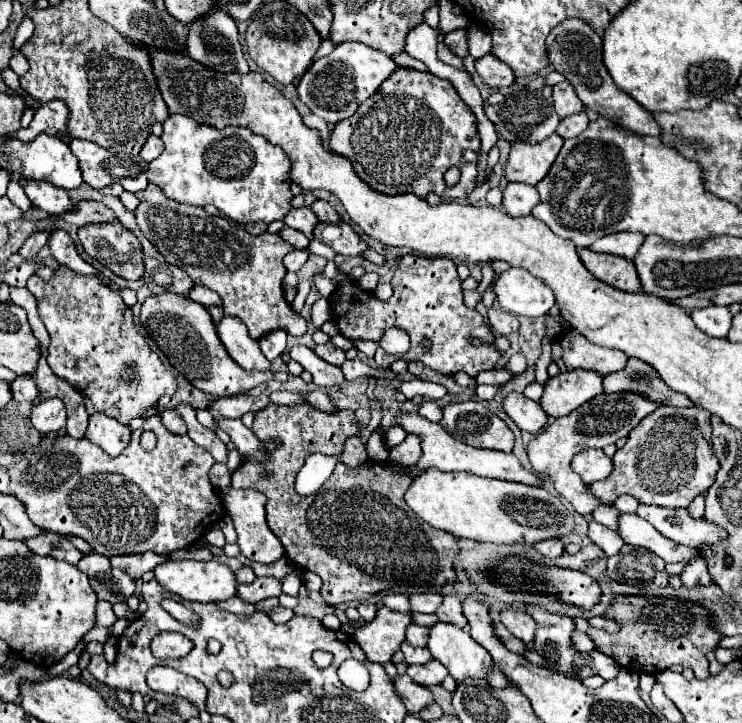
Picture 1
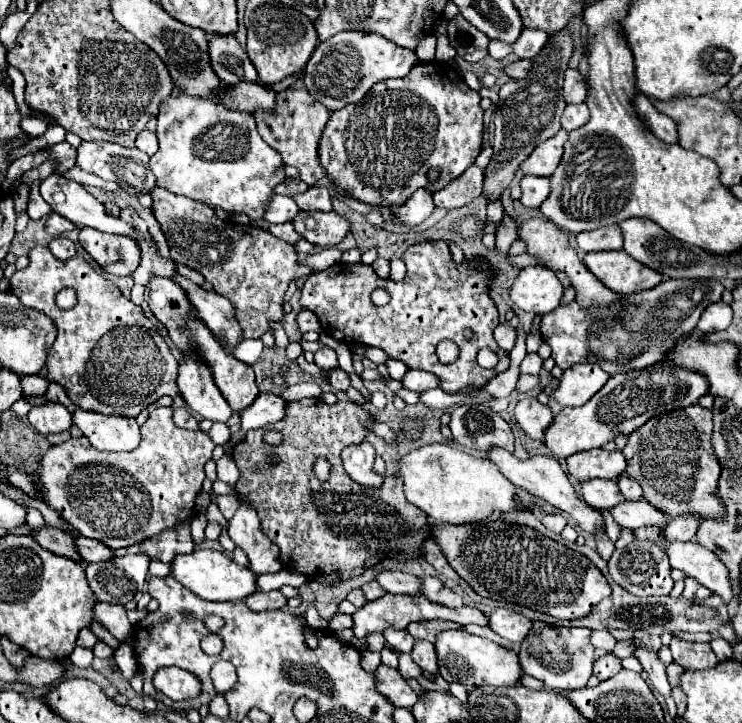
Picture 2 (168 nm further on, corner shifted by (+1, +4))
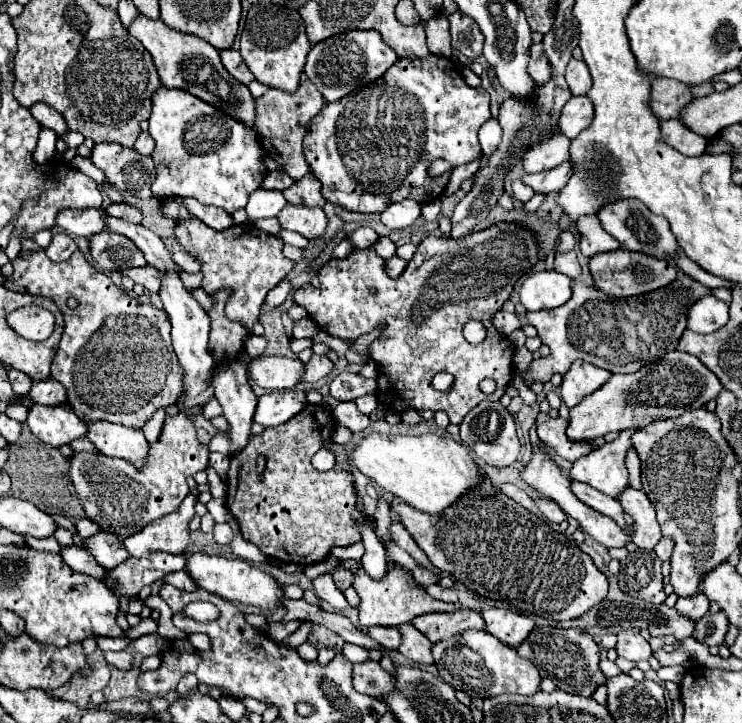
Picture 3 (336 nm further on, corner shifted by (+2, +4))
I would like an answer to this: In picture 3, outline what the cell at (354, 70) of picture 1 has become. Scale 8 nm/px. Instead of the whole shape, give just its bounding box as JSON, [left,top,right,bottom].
[306,31,398,103]

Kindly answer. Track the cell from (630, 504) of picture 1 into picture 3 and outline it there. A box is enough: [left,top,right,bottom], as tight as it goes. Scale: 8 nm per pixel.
[626,449,642,489]

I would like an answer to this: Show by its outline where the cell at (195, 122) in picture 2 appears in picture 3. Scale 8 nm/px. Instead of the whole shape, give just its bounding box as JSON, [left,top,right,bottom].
[148,89,268,213]

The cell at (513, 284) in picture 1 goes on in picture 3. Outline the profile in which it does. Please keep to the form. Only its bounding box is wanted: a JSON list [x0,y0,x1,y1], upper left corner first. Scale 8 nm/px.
[520,271,572,311]

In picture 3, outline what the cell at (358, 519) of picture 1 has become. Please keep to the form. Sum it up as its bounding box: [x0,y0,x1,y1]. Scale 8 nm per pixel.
[226,403,372,567]

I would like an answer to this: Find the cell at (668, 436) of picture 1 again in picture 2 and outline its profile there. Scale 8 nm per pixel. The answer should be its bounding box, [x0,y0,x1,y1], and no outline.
[623,405,725,519]

